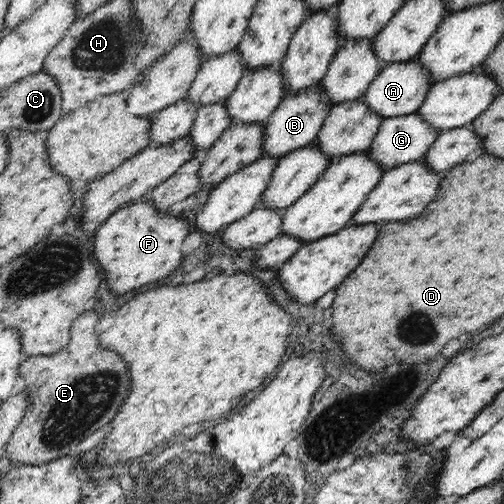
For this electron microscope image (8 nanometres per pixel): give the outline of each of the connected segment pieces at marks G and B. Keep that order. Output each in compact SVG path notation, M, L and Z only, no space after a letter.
M418 111L386 117L368 151L375 160L378 160L378 163L382 163L384 170L388 170L408 161L422 159L426 152L432 148L432 144L436 142L439 133L438 129L432 127L432 124L428 123L428 120L424 119Z
M320 83L302 91L286 94L280 106L265 122L266 136L264 136L264 146L262 146L263 156L274 156L281 159L294 149L316 141L332 105L332 99L328 97L326 89Z

